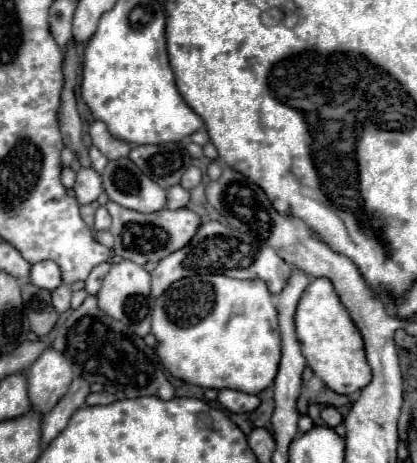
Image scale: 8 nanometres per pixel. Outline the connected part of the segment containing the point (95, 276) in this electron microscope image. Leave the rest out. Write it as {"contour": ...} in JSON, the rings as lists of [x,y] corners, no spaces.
{"contour":[[[101,263],[101,265],[97,265],[97,267],[93,267],[91,269],[91,273],[89,273],[89,277],[87,277],[87,293],[91,293],[91,295],[97,295],[97,291],[99,291],[99,287],[101,287],[101,281],[103,281],[103,277],[107,275],[107,271],[111,269],[111,263]]]}

